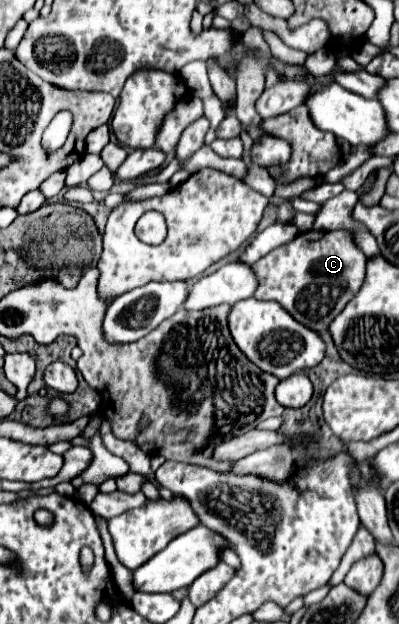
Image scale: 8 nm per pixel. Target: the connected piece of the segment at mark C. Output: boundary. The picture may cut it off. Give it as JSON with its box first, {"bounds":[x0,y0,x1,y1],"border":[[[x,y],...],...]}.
{"bounds":[252,230,366,334],"border":[[[308,230],[292,242],[274,248],[256,264],[252,264],[260,280],[254,296],[258,300],[274,300],[282,304],[300,324],[324,334],[340,310],[358,294],[366,278],[366,256],[352,244],[348,232]]]}

